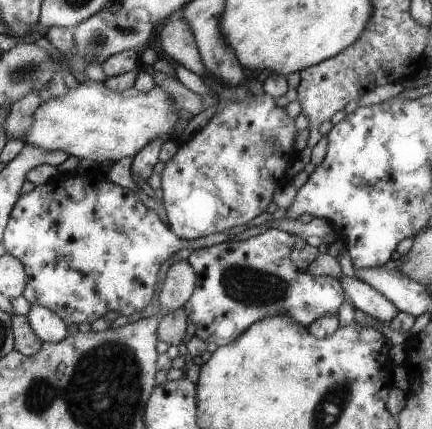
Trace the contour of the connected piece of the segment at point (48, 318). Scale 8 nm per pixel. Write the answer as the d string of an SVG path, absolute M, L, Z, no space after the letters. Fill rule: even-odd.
M33 305L26 317L29 325L43 343L61 343L69 335L68 326L51 309Z

